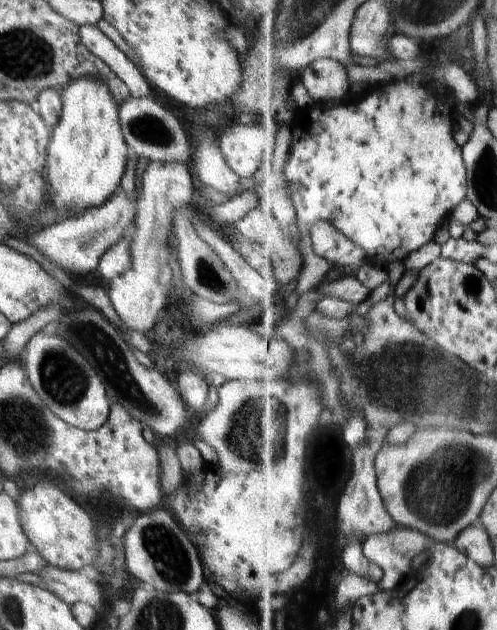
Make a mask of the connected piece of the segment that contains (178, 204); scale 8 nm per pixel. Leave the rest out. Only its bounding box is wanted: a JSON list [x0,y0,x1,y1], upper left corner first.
[106,161,194,336]

